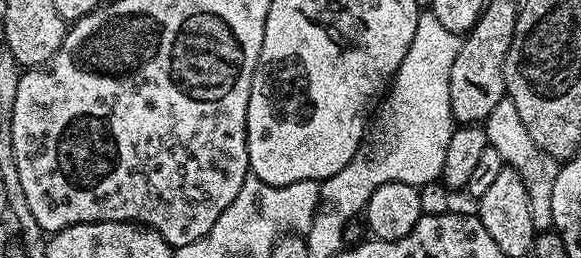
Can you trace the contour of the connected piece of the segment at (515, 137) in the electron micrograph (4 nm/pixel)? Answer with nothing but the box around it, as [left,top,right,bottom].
[483,97,561,232]

